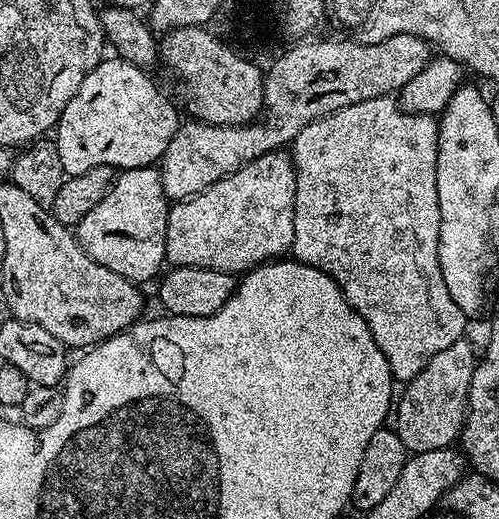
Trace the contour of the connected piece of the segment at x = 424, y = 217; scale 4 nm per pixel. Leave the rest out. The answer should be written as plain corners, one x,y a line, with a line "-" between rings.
379,96
340,108
328,116
310,122
310,126
303,128
290,145
292,165
296,168
294,242
290,249
291,255
301,264
309,264
322,270
340,287
346,302
350,302
353,310
362,314
366,326
370,326
370,334
374,334
374,342
378,342
378,350
382,350
392,371
393,381
396,382
413,380
426,366
426,362
434,358
434,354
446,350
446,346
454,346
454,342
458,342
465,335
466,318
462,310
458,310
458,302
450,298
450,290
446,290
446,282
442,279
442,266
438,258
440,207
436,185
436,163
439,133
440,126
435,115
406,112
392,96

